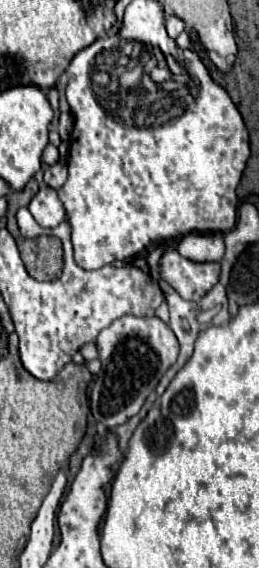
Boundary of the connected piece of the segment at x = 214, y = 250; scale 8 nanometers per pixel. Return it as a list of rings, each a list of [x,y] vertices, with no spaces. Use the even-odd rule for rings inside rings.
[[[187,234],[179,240],[177,250],[193,262],[219,262],[225,252],[225,242],[221,234]]]

